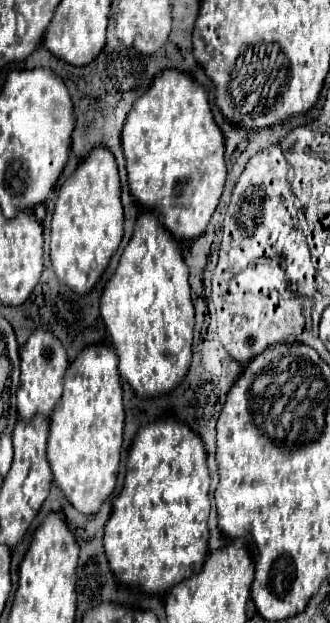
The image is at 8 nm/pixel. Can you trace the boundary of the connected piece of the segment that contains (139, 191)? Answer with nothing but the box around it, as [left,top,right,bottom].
[122,69,226,239]

